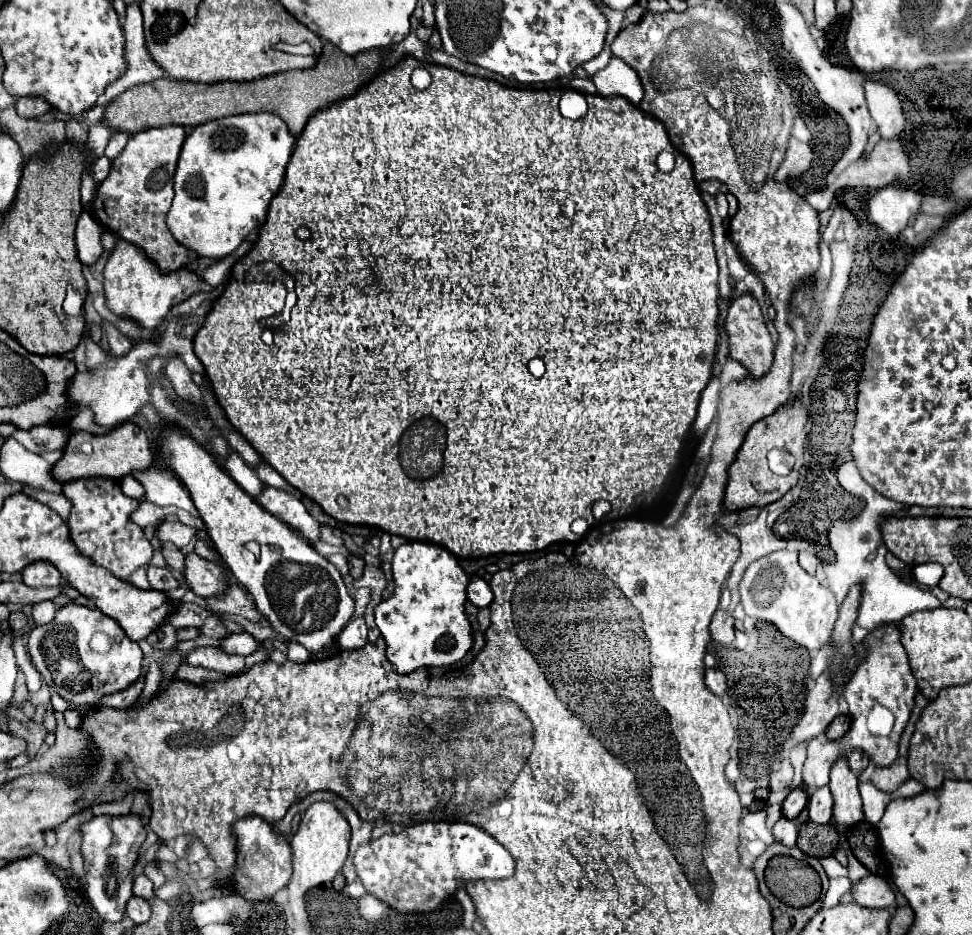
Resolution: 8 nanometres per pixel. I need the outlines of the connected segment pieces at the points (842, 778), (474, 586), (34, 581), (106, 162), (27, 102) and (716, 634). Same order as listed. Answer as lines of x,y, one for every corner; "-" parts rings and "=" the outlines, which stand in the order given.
839,759
831,769
829,789
833,793
833,823
841,825
845,831
865,821
857,783
857,775
849,769
847,761
=
479,577
471,579
471,583
467,587
467,597
475,607
489,607
493,601
493,593
491,593
489,585
=
37,561
27,565
27,569
21,571
23,583
29,587
55,587
61,585
61,573
53,563
47,561
=
102,156
96,161
96,167
91,167
93,179
105,179
108,176
111,168
111,160
=
19,97
15,101
15,109
17,109
17,113
21,117
35,119
35,117
39,117
39,115
43,115
43,113
49,111
49,103
43,101
43,99
39,99
39,97
=
717,609
711,621
711,637
713,641
721,643
721,645
731,645
735,639
735,627
733,627
735,619
729,611
725,609

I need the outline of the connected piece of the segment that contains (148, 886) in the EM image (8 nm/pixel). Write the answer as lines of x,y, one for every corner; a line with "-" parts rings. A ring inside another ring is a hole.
139,875
139,877
135,879
135,895
137,895
137,897
143,897
143,899
151,899
151,897
155,895
153,883
151,883
145,875

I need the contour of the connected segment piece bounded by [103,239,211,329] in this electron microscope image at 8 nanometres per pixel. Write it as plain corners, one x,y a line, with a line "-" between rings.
125,239
117,241
117,245
111,251
111,257
105,265
103,275
105,275
105,297
107,297
109,309
117,315
135,319
145,329
157,329
159,323
165,319
167,311
173,305
191,297
193,293
211,291
211,287
201,277
197,277
197,273
191,269
177,269
177,271
163,273
155,265
155,261
151,261
141,251
141,247
129,243

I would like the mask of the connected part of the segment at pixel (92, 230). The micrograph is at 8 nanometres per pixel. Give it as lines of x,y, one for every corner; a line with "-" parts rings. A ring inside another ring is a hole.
87,211
81,213
81,217
77,219
77,229
75,229
75,243
77,243
77,253
83,265
93,265
101,253
103,253
103,245
101,245
101,233
103,233
103,225
89,215

